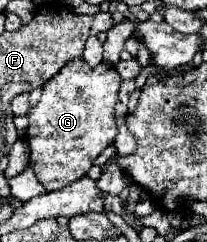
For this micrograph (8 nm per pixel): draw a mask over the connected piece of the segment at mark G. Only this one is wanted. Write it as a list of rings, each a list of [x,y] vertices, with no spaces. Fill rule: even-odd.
[[[83,59],[69,61],[51,81],[43,85],[43,95],[35,107],[27,113],[29,127],[25,131],[25,137],[31,147],[31,163],[29,167],[35,171],[37,181],[47,189],[55,191],[75,179],[79,179],[83,173],[87,173],[93,165],[93,161],[101,155],[101,151],[115,141],[117,125],[115,125],[115,97],[119,91],[121,77],[115,71],[113,65],[101,63],[95,69],[91,69]]]

